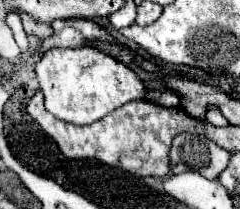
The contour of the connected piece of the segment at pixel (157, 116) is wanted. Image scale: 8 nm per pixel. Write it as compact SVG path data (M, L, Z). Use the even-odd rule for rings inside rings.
M36 92L26 106L28 114L42 126L42 130L58 144L66 158L96 158L108 166L122 168L137 177L164 178L170 174L170 146L176 134L186 132L200 120L190 118L182 108L164 108L148 100L128 102L126 106L110 112L106 118L90 126L76 126L52 116L44 104L42 94Z

